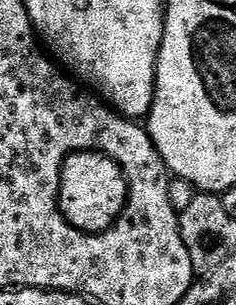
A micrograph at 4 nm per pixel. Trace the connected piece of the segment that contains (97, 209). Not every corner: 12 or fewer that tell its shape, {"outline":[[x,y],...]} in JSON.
{"outline":[[95,151],[60,166],[57,202],[72,229],[100,234],[127,202],[120,166]]}

